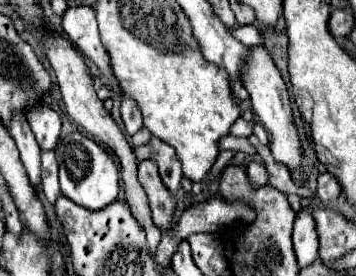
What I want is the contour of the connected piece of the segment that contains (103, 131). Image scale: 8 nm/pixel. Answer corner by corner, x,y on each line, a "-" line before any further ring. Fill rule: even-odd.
51,30
51,38
47,38
47,42
39,42
43,46
43,52
45,56
49,58
53,70
55,70
55,76
57,76
57,82
59,82
59,88
61,88
61,94
63,94
63,102
65,102
65,110
67,114
79,124
83,126
97,142
105,142
119,158
121,162
121,178
123,178
123,188
125,188
125,202
127,206
131,208
133,216
137,218
137,222
145,228
147,232
147,244
149,244
149,250
157,250
157,244
159,244
159,238
161,238
161,230
153,224
151,220
151,212
149,212
149,206
147,206
147,196
145,196
145,190
143,186
139,184
137,180
137,160
135,160
135,154
133,154
133,148
131,144
127,142
127,138
123,136
123,132
117,128
117,124
113,122
111,114
103,108
103,102
99,102
95,90
93,90
93,76
83,60
83,56
71,46
69,40
65,40
61,34
57,34
55,30

